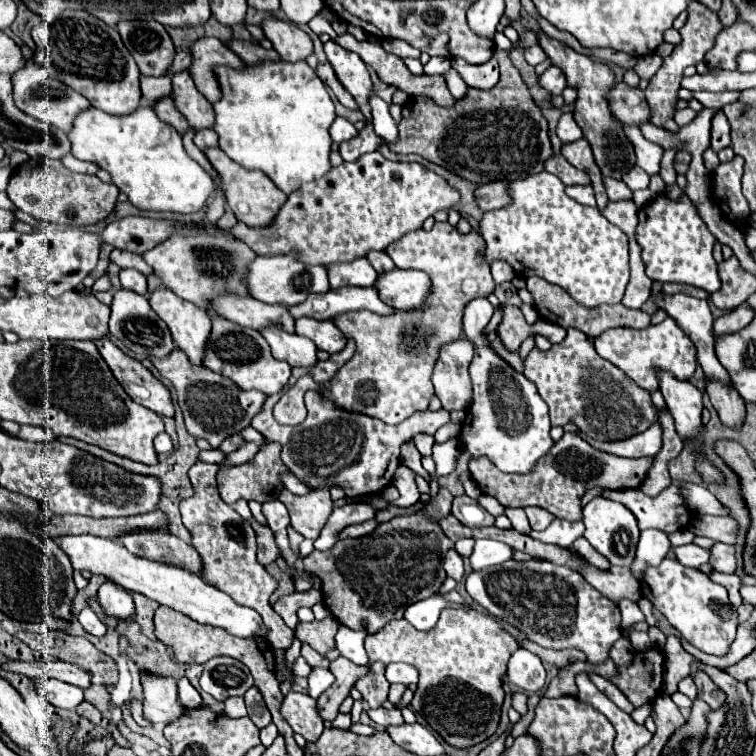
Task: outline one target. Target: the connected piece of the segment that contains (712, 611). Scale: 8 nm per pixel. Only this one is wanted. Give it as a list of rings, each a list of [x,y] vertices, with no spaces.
[[[663,558],[659,566],[647,566],[641,578],[641,592],[653,602],[653,606],[675,626],[681,636],[695,648],[723,656],[729,644],[735,640],[737,610],[727,598],[727,590],[697,568],[687,568],[675,558]]]

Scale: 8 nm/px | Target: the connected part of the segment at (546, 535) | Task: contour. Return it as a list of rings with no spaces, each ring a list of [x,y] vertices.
[[[555,518],[545,530],[531,532],[529,536],[537,538],[541,542],[553,542],[557,546],[569,548],[573,544],[573,540],[579,538],[581,534],[583,534],[583,522],[567,522],[567,520]]]

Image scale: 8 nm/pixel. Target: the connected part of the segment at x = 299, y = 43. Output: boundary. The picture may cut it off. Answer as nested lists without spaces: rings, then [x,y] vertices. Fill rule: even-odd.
[[[269,18],[269,20],[263,20],[261,28],[285,62],[301,62],[313,54],[313,42],[309,34],[297,28],[295,24]]]

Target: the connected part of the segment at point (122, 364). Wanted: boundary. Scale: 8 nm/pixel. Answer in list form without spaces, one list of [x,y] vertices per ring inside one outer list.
[[[103,338],[95,344],[117,382],[137,404],[157,412],[159,416],[173,416],[175,408],[171,404],[169,390],[159,380],[155,380],[141,362],[119,350],[109,338]]]

